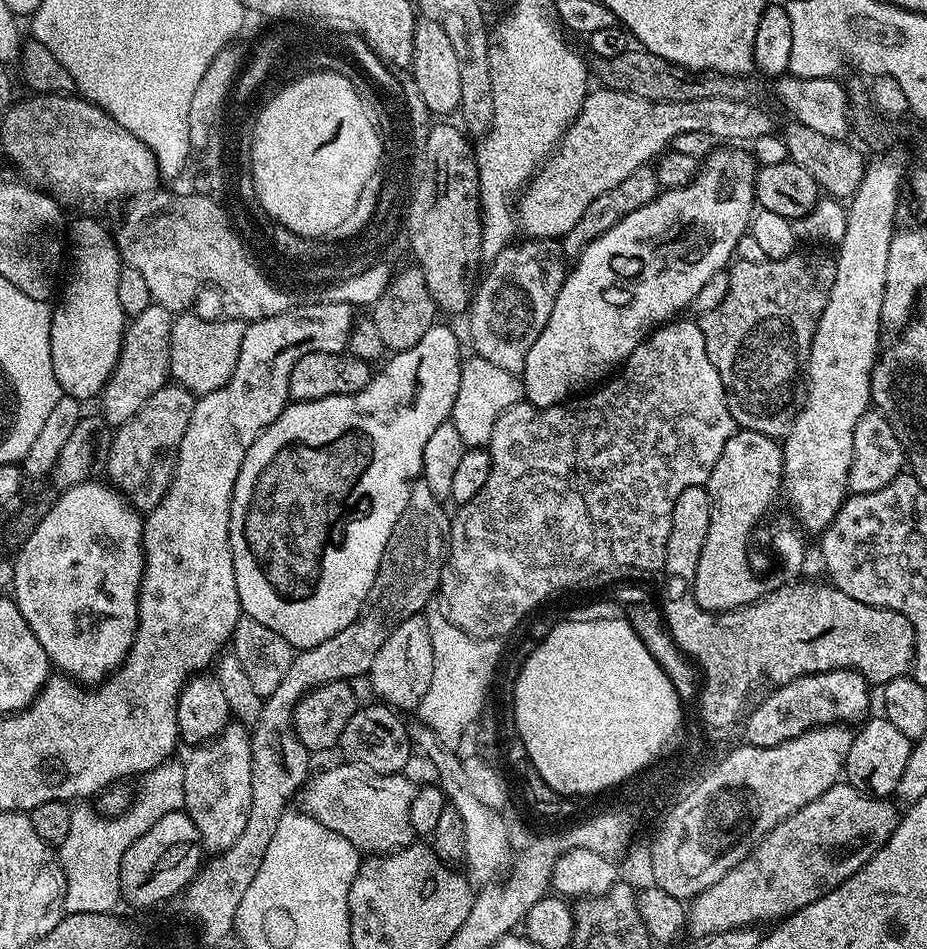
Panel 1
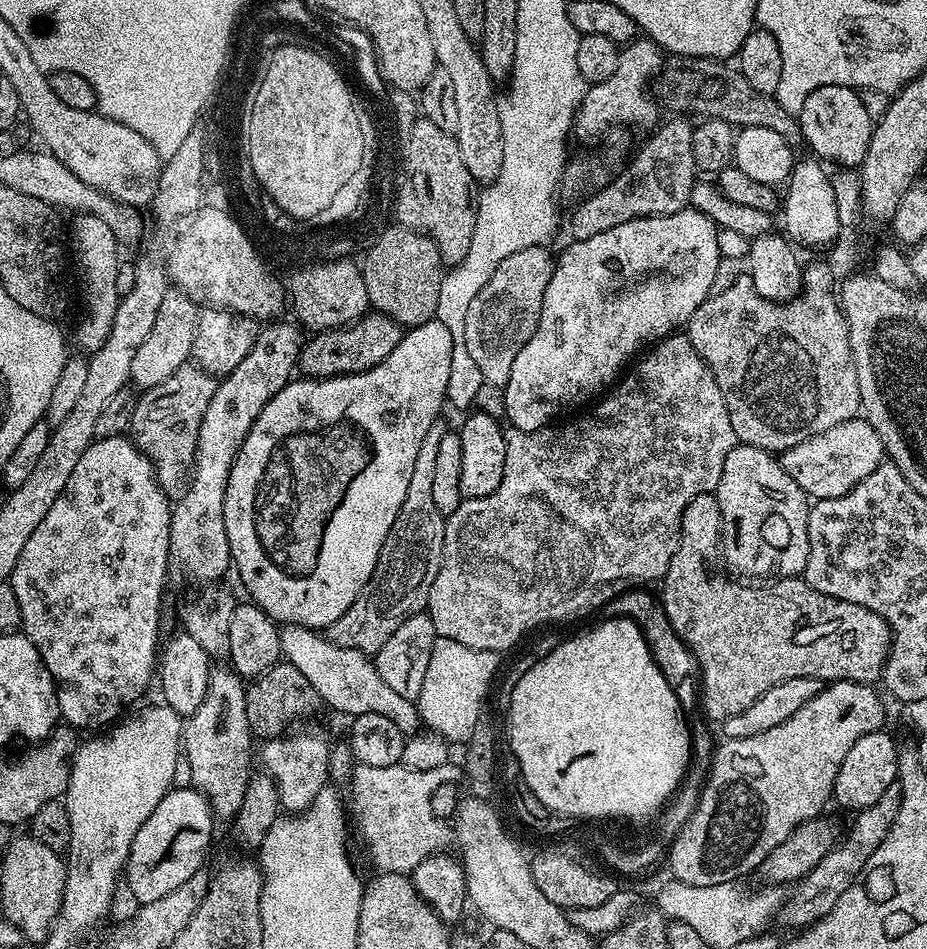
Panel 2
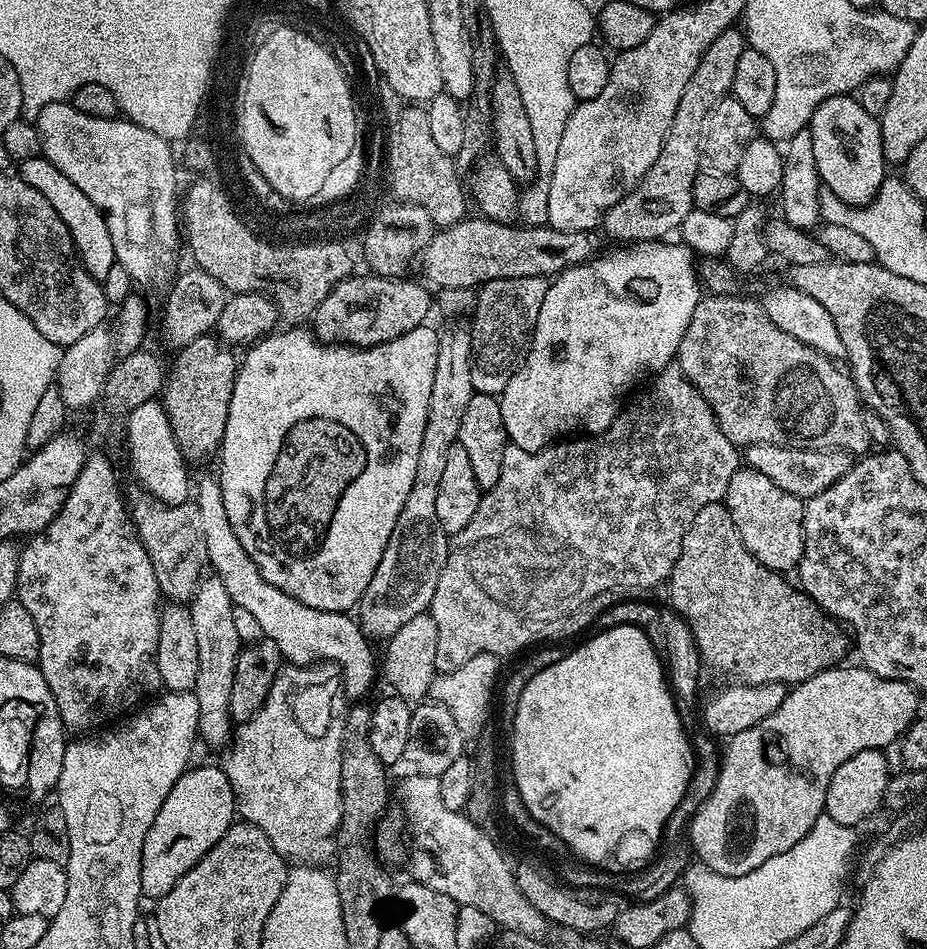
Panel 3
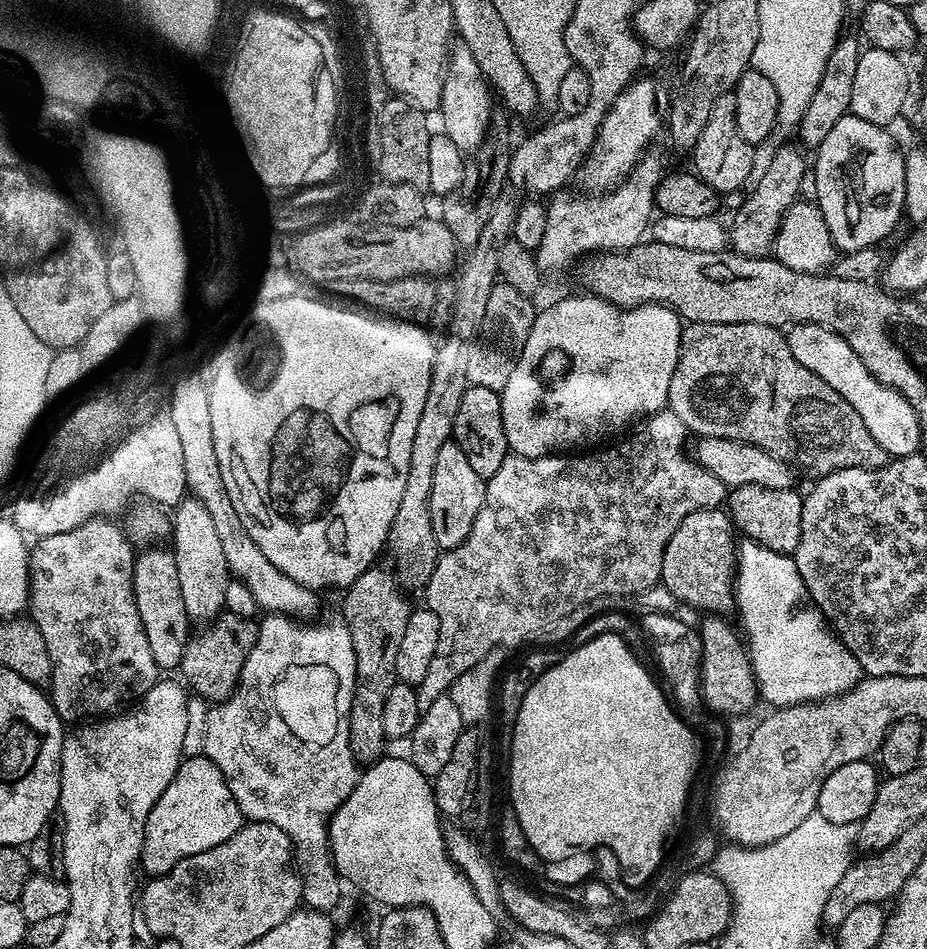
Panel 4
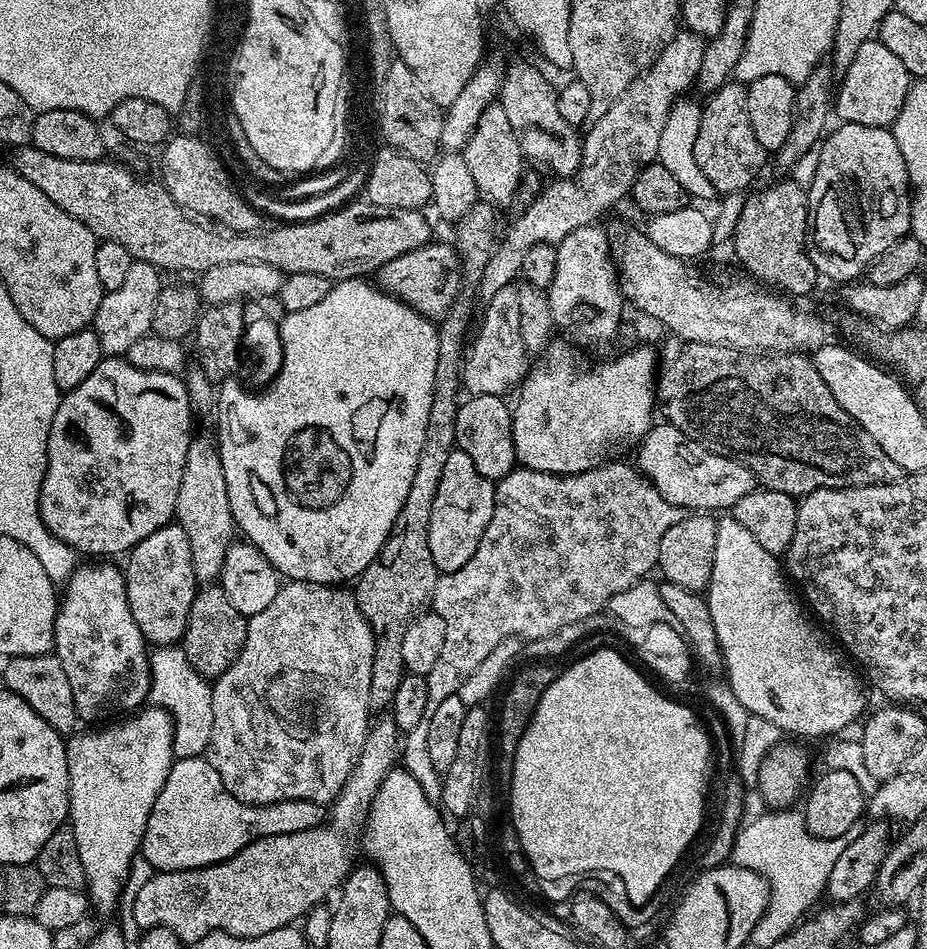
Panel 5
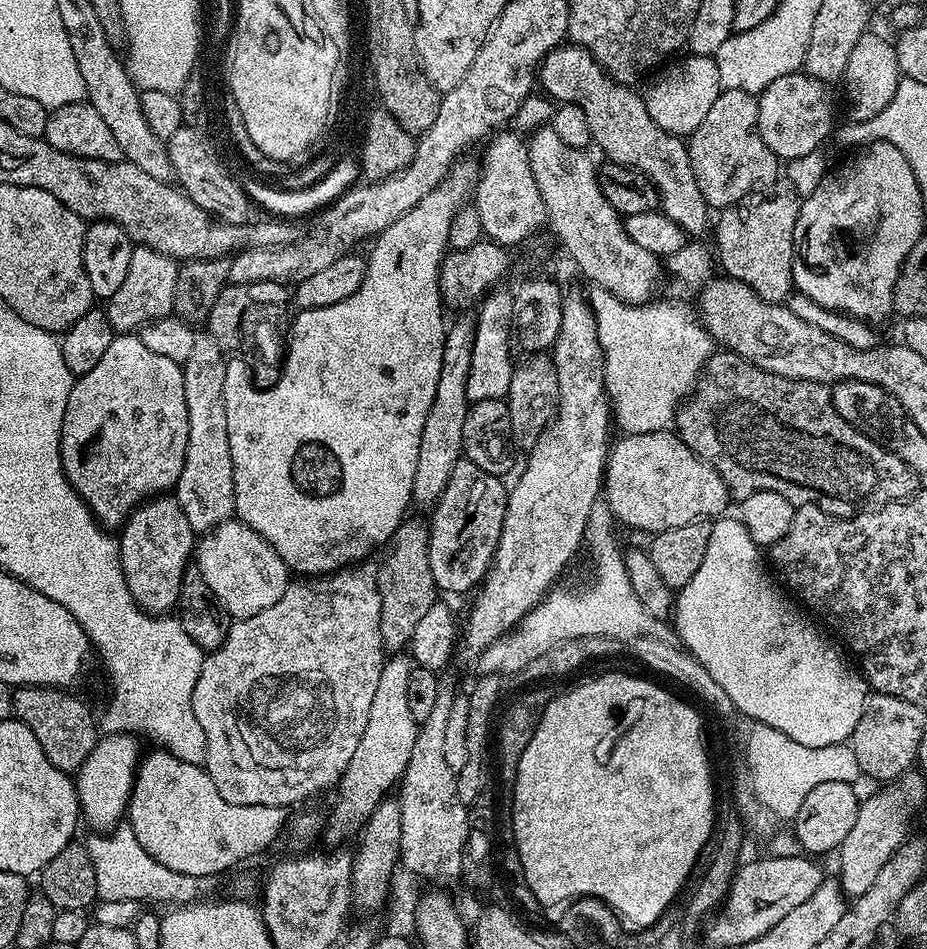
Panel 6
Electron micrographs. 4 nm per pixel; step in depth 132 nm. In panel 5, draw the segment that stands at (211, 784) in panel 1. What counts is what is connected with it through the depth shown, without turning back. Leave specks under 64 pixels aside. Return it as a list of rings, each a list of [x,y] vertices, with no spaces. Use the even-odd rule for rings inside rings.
[[[193,435],[186,450],[186,466],[178,486],[175,523],[186,530],[190,542],[190,562],[197,581],[212,582],[219,577],[226,550],[234,543],[230,498],[226,494],[226,474],[222,474],[220,449],[215,439]]]

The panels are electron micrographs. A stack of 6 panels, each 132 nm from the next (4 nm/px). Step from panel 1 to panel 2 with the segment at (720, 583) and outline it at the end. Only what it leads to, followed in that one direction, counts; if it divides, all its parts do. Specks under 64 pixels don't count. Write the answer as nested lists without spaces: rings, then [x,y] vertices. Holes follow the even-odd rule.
[[[737,443],[726,454],[714,495],[722,518],[722,560],[737,577],[796,578],[803,573],[808,557],[810,497],[786,474],[773,453]]]

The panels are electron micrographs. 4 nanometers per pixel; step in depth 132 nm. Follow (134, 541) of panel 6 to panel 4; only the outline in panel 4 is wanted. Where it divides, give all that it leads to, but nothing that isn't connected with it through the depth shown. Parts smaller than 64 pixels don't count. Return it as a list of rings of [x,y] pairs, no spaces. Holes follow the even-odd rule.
[[[144,550],[136,557],[134,574],[134,598],[138,614],[146,630],[146,639],[150,642],[150,654],[154,654],[157,668],[179,669],[183,662],[190,639],[190,621],[186,614],[186,602],[182,598],[182,586],[178,586],[178,566],[171,551]]]

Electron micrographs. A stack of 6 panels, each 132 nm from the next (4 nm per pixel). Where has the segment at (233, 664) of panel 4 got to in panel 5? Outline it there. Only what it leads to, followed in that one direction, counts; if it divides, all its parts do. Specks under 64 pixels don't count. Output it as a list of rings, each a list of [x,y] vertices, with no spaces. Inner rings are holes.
[[[204,586],[199,589],[190,606],[190,618],[186,622],[186,630],[182,647],[190,666],[200,676],[215,678],[221,676],[238,658],[242,646],[246,642],[248,621],[224,596],[224,589],[219,586]]]

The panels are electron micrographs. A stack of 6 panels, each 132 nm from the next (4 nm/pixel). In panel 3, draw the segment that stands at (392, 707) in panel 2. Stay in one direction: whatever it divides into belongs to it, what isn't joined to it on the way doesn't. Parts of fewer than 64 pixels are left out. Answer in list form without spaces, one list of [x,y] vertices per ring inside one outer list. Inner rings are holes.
[[[215,475],[204,476],[197,482],[194,501],[203,519],[207,563],[222,586],[226,586],[226,594],[230,594],[233,605],[246,610],[258,621],[265,637],[274,642],[277,653],[288,664],[336,664],[344,681],[344,695],[352,702],[363,701],[376,676],[378,680],[378,658],[372,654],[369,637],[364,635],[359,623],[353,617],[351,620],[348,612],[314,610],[314,606],[306,606],[306,602],[298,602],[298,598],[290,598],[290,594],[282,594],[278,586],[270,586],[270,582],[262,578],[258,566],[254,566],[254,558],[242,550],[234,526],[230,526],[230,518],[226,518],[226,502],[222,502],[220,482]]]

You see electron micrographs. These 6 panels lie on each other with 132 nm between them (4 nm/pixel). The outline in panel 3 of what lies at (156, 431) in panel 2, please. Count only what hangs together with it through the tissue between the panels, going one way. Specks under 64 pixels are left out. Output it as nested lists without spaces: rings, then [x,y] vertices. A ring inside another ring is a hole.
[[[209,334],[194,338],[194,342],[179,349],[176,361],[170,364],[162,393],[164,412],[177,446],[188,460],[204,460],[219,453],[238,367],[238,356],[232,352],[235,351],[223,340]]]

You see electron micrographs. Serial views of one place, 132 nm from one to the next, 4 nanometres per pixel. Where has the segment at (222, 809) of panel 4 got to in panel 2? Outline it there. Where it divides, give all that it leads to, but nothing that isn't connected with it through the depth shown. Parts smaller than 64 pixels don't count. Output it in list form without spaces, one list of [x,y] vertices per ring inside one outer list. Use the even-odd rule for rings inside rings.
[[[195,786],[173,787],[162,798],[162,802],[154,806],[154,814],[150,814],[150,818],[142,822],[142,830],[134,834],[128,862],[122,873],[140,905],[166,898],[170,890],[178,890],[182,882],[186,882],[195,872],[205,867],[204,855],[207,854],[208,843],[212,840],[212,823],[214,817],[208,799]]]

